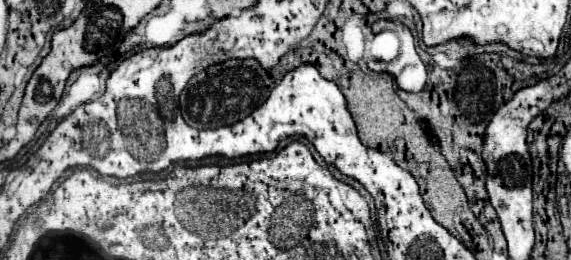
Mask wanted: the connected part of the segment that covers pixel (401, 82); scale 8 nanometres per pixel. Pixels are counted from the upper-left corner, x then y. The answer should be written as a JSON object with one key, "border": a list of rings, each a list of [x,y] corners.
{"border":[[[378,20],[372,26],[372,32],[378,34],[382,30],[392,30],[392,32],[398,34],[398,38],[400,38],[398,58],[394,58],[390,62],[372,60],[372,62],[368,62],[368,68],[374,70],[374,72],[392,74],[396,84],[406,92],[420,92],[424,88],[424,84],[426,84],[426,66],[424,66],[424,62],[420,60],[420,56],[416,52],[412,32],[400,22]]]}

